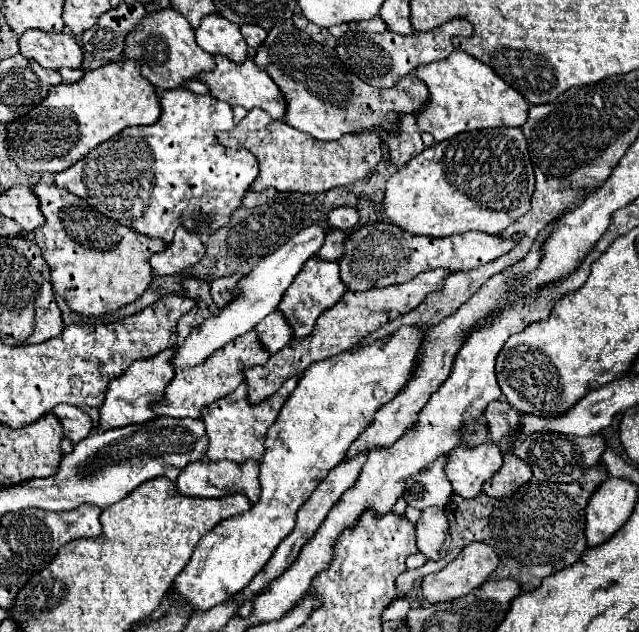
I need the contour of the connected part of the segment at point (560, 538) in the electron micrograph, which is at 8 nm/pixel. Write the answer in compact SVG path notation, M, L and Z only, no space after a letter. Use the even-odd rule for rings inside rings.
M598 464L586 470L586 474L578 482L570 484L528 482L516 494L502 500L488 498L486 494L478 494L472 500L452 496L450 502L446 504L452 536L452 544L448 546L446 556L438 562L426 562L422 568L406 570L404 574L400 574L396 582L398 596L404 598L412 588L412 582L416 582L418 578L448 566L450 560L454 560L462 552L462 548L470 542L484 542L496 550L500 564L492 578L514 578L522 584L524 592L536 590L546 576L552 576L564 570L566 566L572 566L584 554L586 550L584 510L590 496L606 478L608 478L606 466Z

